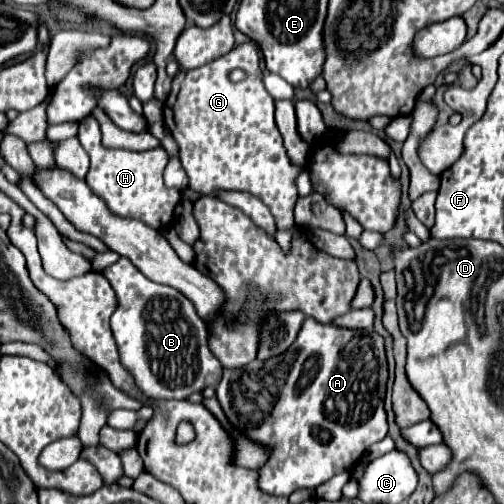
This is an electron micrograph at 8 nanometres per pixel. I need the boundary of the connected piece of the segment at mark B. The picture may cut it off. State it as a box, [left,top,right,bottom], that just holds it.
[103,257,221,399]

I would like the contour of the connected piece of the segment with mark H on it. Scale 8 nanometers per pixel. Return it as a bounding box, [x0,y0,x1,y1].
[77,115,179,229]

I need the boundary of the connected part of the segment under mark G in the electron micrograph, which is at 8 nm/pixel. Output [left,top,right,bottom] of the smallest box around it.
[163,43,305,237]

